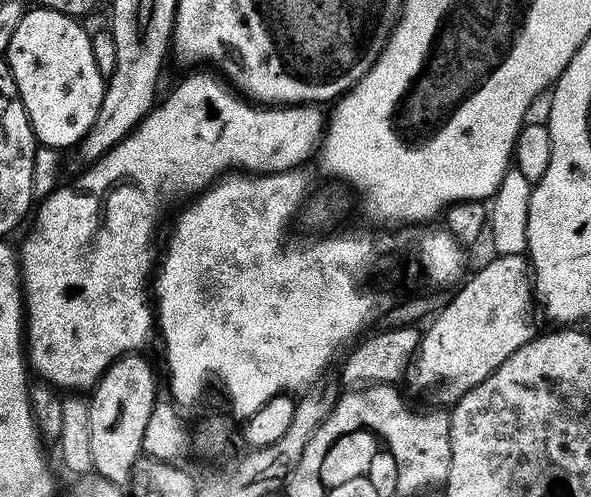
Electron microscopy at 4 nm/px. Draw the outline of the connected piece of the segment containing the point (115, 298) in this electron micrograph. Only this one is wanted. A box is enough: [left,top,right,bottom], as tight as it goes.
[20,74,324,391]

